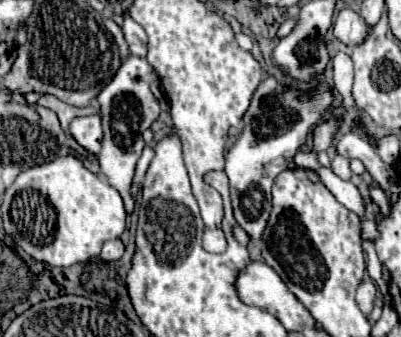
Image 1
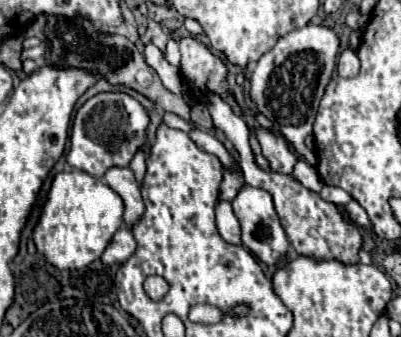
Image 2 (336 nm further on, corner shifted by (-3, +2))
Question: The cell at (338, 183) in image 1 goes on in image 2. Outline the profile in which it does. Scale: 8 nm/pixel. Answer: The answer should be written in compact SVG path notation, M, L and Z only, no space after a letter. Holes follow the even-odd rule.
M309 22L307 26L281 36L277 44L259 58L251 74L251 96L257 102L259 112L273 122L273 126L287 138L297 154L301 154L311 166L315 166L317 156L305 146L305 138L313 134L319 100L331 82L337 66L337 54L337 34L319 22Z

